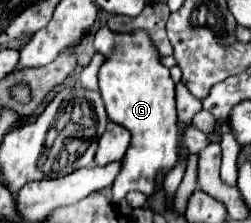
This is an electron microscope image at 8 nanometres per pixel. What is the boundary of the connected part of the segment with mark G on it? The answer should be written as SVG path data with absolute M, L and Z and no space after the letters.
M102 26L94 34L94 48L98 52L104 52L108 58L100 66L98 74L100 94L106 104L108 118L110 122L124 126L132 134L120 174L112 184L112 201L118 204L118 200L130 190L154 194L158 190L156 176L160 172L168 174L174 168L178 152L178 118L174 102L174 82L170 78L170 72L160 64L160 54L152 46L146 32L118 34L112 32L108 26Z

